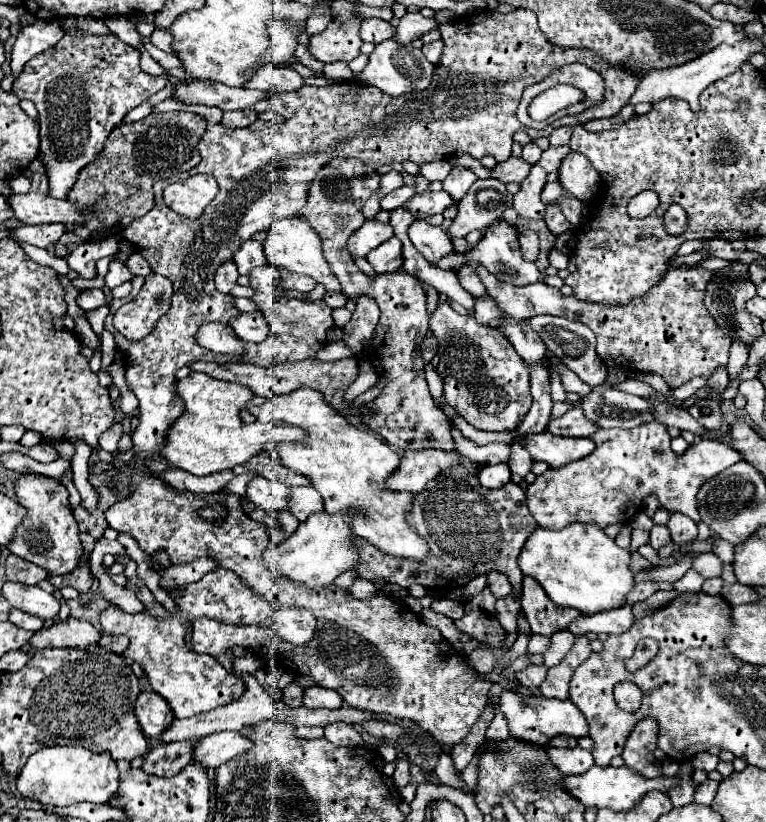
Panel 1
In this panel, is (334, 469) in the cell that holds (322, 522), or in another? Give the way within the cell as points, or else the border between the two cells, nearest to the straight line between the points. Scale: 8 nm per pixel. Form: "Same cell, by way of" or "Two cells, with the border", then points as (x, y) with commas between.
Two cells, with the border (324, 510), (326, 510), (326, 513), (329, 514), (343, 513), (347, 515), (347, 519), (353, 528), (353, 535)

